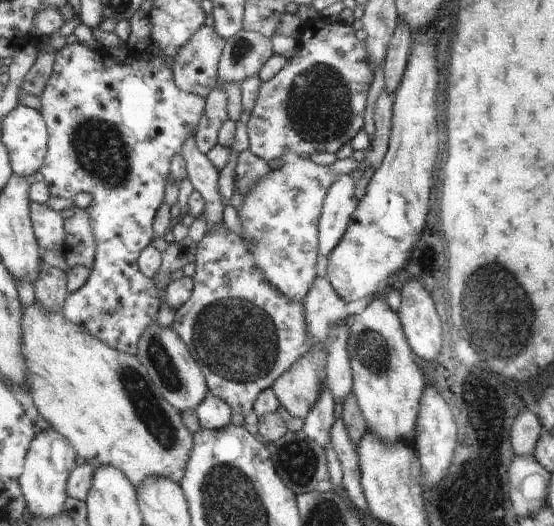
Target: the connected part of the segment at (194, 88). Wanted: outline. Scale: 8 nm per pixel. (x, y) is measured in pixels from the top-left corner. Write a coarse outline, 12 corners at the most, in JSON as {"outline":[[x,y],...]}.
{"outline":[[203,25],[176,54],[173,82],[207,98],[225,44]]}

